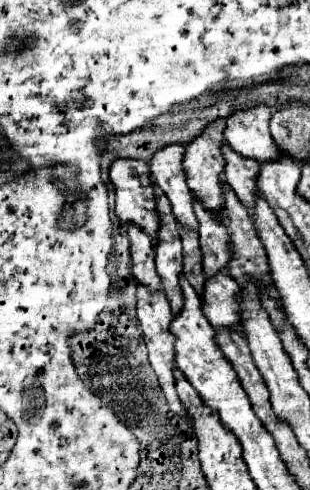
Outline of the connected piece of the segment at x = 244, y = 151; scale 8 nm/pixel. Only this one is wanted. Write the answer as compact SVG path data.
M266 105L252 107L248 111L236 111L226 119L226 143L246 159L254 159L258 163L276 161L280 157L280 149L276 141L272 141L268 121L274 109Z

